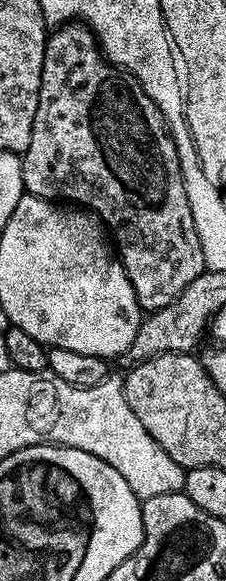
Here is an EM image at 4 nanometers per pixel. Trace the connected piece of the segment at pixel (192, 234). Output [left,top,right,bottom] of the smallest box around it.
[21,21,205,311]

